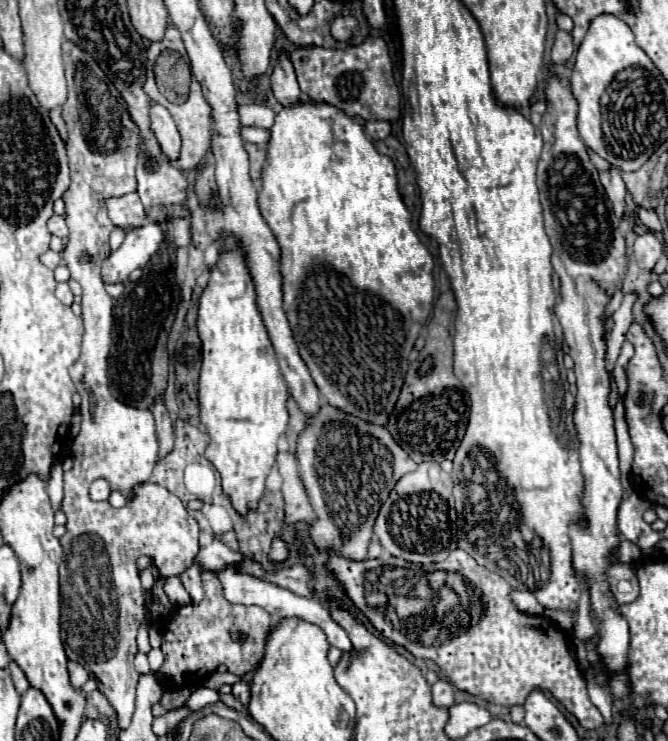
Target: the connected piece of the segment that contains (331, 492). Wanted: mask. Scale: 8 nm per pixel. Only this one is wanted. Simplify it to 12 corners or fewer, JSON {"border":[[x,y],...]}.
{"border":[[329,405],[299,435],[319,549],[367,559],[379,505],[417,463]]}

